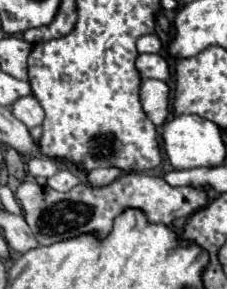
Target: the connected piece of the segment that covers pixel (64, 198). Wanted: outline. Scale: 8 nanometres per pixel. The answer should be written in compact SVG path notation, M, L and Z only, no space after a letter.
M120 174L112 184L94 188L88 184L78 184L68 192L56 192L50 186L40 186L36 182L22 182L16 190L16 198L24 210L24 220L28 222L38 244L48 246L64 238L74 238L82 232L94 232L100 238L112 230L114 218L126 208L142 208L150 222L172 224L178 218L188 218L196 210L210 204L210 196L202 186L176 186L172 188L162 176L146 174Z

